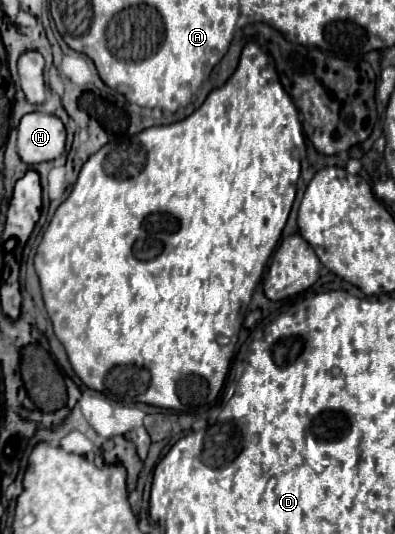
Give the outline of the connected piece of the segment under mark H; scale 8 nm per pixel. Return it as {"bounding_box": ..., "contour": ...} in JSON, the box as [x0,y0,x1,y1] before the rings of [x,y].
{"bounding_box":[18,112,66,164],"contour":[[[32,112],[18,124],[18,154],[26,164],[56,160],[66,146],[66,128],[60,118]]]}

